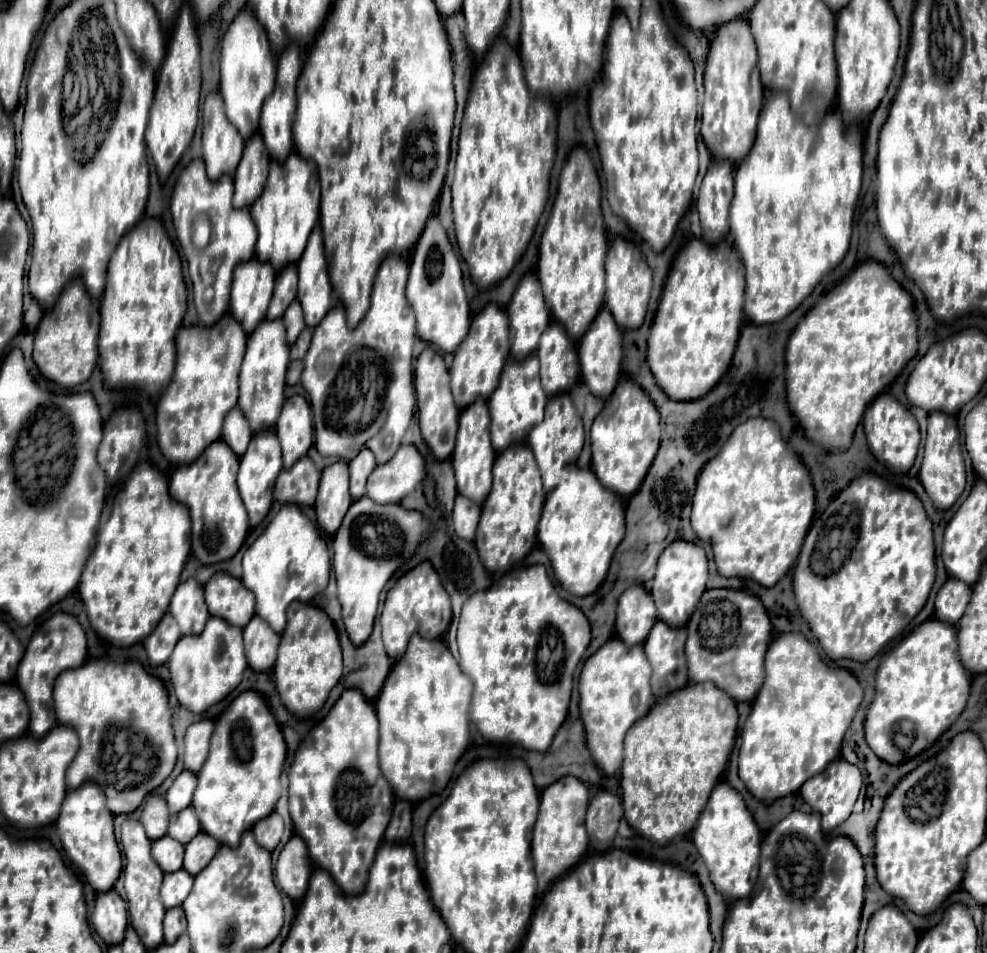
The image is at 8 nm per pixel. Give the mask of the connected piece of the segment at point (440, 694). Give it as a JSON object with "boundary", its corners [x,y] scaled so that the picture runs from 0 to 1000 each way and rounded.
{"boundary":[[[416,666],[410,687],[400,694],[380,736],[384,752],[384,803],[402,836],[420,843],[453,824],[461,799],[475,782],[475,738],[477,712],[469,708],[453,677],[447,671],[429,671],[427,666]]]}

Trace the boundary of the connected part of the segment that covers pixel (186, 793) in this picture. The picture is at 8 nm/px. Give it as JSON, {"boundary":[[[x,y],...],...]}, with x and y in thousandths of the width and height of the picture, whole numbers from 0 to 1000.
{"boundary":[[[185,807],[179,813],[179,817],[175,820],[175,824],[171,826],[171,830],[167,834],[173,853],[181,853],[183,849],[187,849],[187,847],[194,845],[194,836],[196,836],[196,830],[198,830],[198,822],[200,822],[200,815],[198,815],[196,809]]]}

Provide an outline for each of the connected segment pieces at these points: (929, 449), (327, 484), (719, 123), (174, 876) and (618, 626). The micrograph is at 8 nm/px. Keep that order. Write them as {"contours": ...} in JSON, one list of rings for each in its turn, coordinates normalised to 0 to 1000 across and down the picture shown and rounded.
{"contours":[[[[951,431],[941,433],[941,446],[939,446],[931,503],[949,534],[961,534],[970,526],[970,522],[976,517],[978,486],[976,486],[976,477],[974,477],[972,450],[970,450],[970,442],[966,440],[966,435],[951,435]]],[[[341,484],[341,486],[327,492],[327,498],[323,505],[323,519],[319,526],[319,538],[321,538],[323,551],[333,561],[337,561],[343,555],[345,545],[358,526],[354,519],[352,490],[354,490],[352,486]]],[[[755,20],[733,24],[724,33],[714,66],[714,106],[710,119],[710,142],[724,167],[739,167],[745,173],[753,169],[761,150],[765,150],[767,123],[773,112],[773,87],[767,70],[767,49],[761,28]]],[[[187,912],[167,916],[163,931],[163,943],[167,954],[183,950],[187,941],[194,937],[194,931],[196,931],[196,920]]],[[[641,612],[629,622],[625,633],[623,662],[635,677],[651,675],[666,650],[664,633],[649,612]]]]}

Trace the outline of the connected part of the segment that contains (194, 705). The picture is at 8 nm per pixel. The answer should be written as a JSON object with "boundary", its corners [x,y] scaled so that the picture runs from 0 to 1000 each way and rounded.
{"boundary":[[[210,650],[206,666],[187,666],[177,677],[171,689],[171,704],[177,729],[183,740],[196,748],[208,748],[216,738],[224,736],[232,725],[236,725],[246,710],[250,700],[246,660],[226,654],[226,650]]]}

